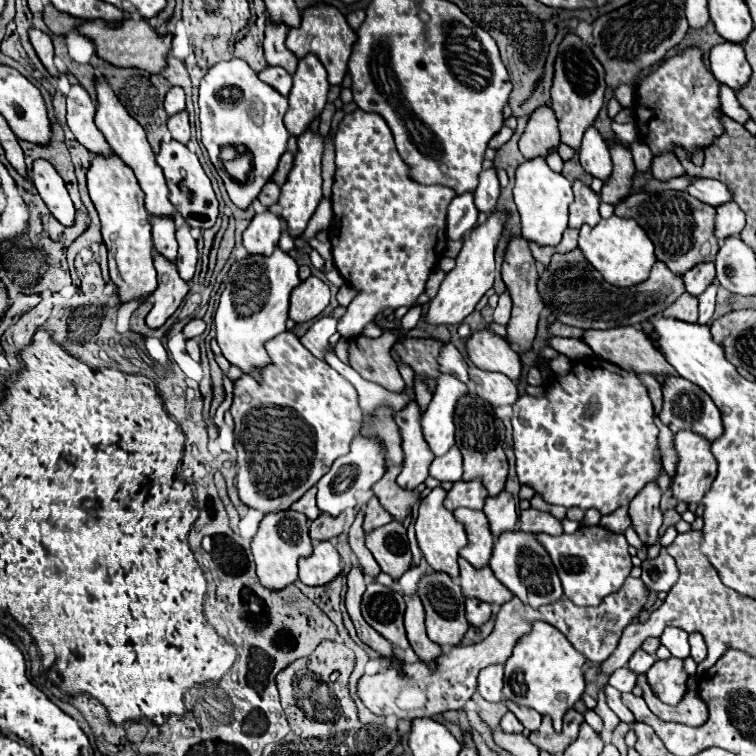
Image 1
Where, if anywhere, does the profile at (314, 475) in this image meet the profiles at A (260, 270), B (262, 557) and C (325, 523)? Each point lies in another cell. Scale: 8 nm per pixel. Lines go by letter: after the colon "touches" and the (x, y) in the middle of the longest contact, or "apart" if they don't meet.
A: touches (268, 353)
B: touches (278, 511)
C: apart

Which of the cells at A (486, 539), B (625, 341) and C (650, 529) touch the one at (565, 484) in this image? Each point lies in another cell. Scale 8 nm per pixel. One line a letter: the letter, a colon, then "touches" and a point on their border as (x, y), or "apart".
A: apart
B: touches (616, 364)
C: touches (641, 490)

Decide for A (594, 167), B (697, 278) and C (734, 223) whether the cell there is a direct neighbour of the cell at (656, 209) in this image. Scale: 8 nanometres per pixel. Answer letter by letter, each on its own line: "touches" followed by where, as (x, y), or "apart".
A: apart
B: touches (697, 264)
C: touches (714, 225)

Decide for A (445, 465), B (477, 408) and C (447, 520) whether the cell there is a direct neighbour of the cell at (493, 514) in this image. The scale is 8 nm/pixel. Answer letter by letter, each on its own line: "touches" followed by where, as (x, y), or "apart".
A: apart
B: touches (496, 493)
C: apart

